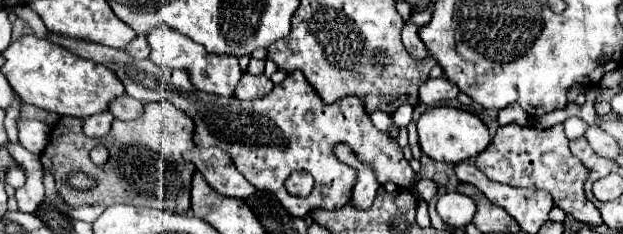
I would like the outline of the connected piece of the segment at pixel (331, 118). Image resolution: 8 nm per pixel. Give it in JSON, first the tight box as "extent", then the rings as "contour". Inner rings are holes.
{"extent":[47,32,415,218],"contour":[[[47,32],[47,38],[53,44],[67,48],[81,58],[93,60],[97,64],[101,62],[103,66],[111,68],[123,82],[125,92],[141,100],[143,104],[151,100],[167,100],[175,108],[193,116],[197,126],[195,144],[217,146],[231,154],[237,170],[243,172],[243,176],[259,190],[273,192],[275,198],[283,204],[283,208],[295,218],[303,218],[307,212],[311,212],[311,208],[335,210],[349,202],[357,180],[357,172],[355,168],[335,158],[333,148],[339,142],[351,146],[353,154],[361,162],[371,164],[381,184],[393,182],[399,188],[415,186],[415,172],[403,158],[403,150],[395,140],[391,140],[385,132],[379,132],[371,124],[369,114],[363,108],[363,100],[359,100],[357,96],[347,96],[335,104],[325,104],[299,70],[287,74],[287,78],[281,84],[277,84],[273,92],[269,92],[267,96],[245,102],[235,96],[223,98],[215,94],[203,94],[187,80],[185,70],[159,68],[149,58],[137,60],[127,56],[125,50],[107,48],[95,42],[67,38],[53,32]],[[293,172],[309,172],[315,178],[313,192],[307,198],[291,196],[285,190],[285,180]]]}

